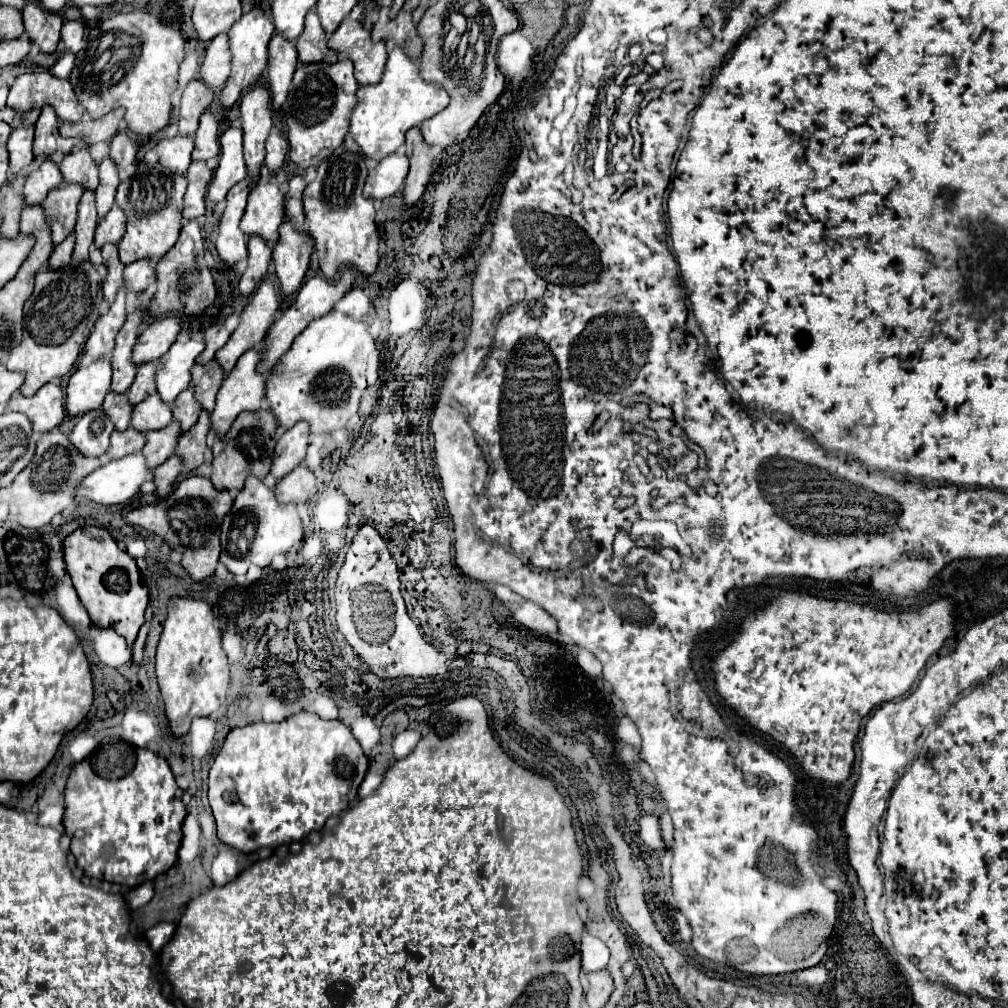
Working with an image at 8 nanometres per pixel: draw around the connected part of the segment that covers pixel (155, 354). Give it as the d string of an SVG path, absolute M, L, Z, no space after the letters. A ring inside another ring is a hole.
M174 316L156 318L144 332L140 332L132 350L132 362L140 366L146 362L158 360L174 344L180 328L182 328L180 318L174 318Z

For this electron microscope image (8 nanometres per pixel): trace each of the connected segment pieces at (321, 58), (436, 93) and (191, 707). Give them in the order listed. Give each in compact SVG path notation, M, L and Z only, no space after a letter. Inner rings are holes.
M308 12L304 30L296 42L298 60L302 64L314 64L314 62L334 64L338 60L338 54L326 46L326 40L328 40L328 36L322 30L316 12Z
M392 46L388 52L382 80L374 86L360 86L356 98L358 102L352 108L348 132L360 146L360 152L376 162L398 152L404 146L404 134L410 128L420 126L424 120L442 112L450 102L450 96L442 86L424 82L420 78L418 60L410 60L398 46Z
M172 598L168 602L168 618L164 632L160 636L156 652L156 678L160 686L160 696L164 700L164 712L168 726L174 736L184 736L190 728L192 718L214 714L226 700L228 690L228 658L220 646L220 628L214 624L214 614L206 602L190 598Z

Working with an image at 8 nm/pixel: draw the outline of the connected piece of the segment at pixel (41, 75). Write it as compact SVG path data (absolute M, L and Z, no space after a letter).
M26 72L14 80L14 86L10 88L10 94L8 94L8 106L12 110L26 114L34 108L42 110L42 106L46 106L46 104L52 106L56 110L56 116L64 122L80 122L84 116L84 108L78 102L70 80L60 80L48 72Z

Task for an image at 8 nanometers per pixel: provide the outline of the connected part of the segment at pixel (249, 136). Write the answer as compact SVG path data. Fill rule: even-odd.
M264 86L250 88L240 102L240 118L244 128L244 160L248 168L248 180L254 184L264 164L264 144L274 126L270 96Z

